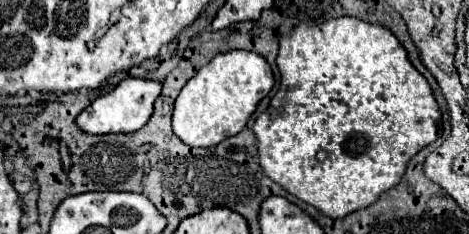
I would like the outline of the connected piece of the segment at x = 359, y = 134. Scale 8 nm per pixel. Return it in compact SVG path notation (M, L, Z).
M339 17L313 27L297 27L291 35L281 37L277 67L281 71L279 91L253 125L261 169L327 217L345 217L373 205L381 193L401 181L411 157L437 139L441 111L433 91L411 65L397 37L381 25Z

